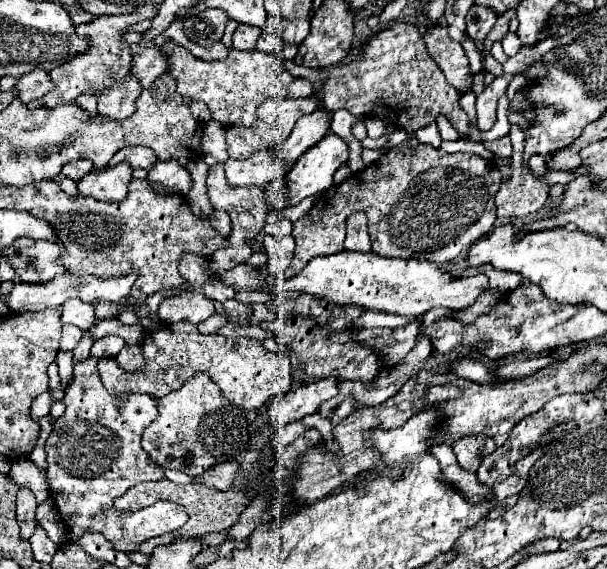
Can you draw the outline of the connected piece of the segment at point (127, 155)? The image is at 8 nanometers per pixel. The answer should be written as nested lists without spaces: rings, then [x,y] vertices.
[[[126,146],[108,162],[108,166],[110,164],[116,166],[120,162],[128,162],[132,168],[150,170],[154,166],[154,162],[156,162],[156,154],[150,148],[144,148],[144,146]]]

